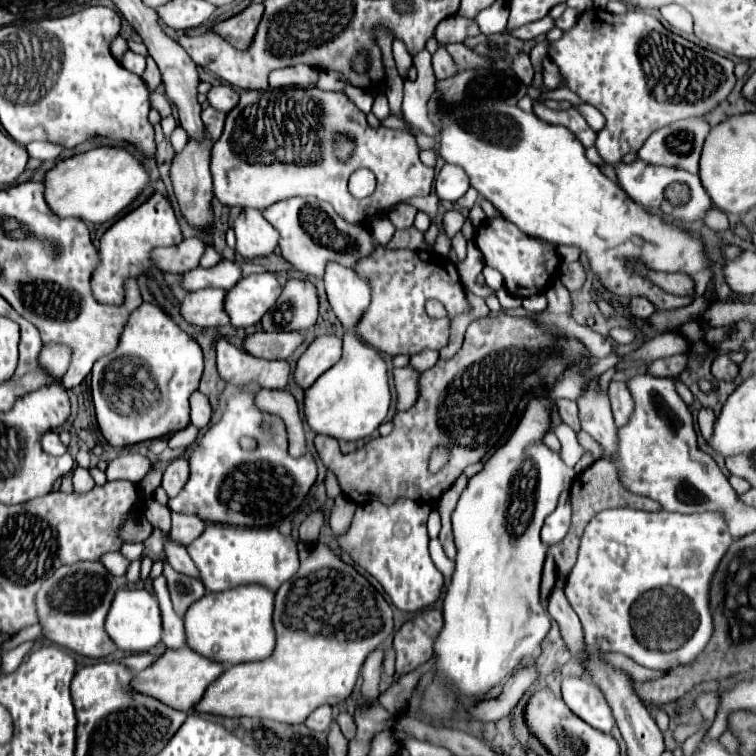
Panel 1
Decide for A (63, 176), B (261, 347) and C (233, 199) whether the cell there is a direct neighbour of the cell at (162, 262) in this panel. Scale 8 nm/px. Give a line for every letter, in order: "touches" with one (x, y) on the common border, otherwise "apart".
A: apart
B: apart
C: apart

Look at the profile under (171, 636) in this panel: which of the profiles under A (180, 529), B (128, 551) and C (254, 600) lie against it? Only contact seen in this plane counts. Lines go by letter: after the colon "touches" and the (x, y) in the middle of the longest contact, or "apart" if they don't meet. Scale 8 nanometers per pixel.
A: apart
B: apart
C: touches (183, 631)

